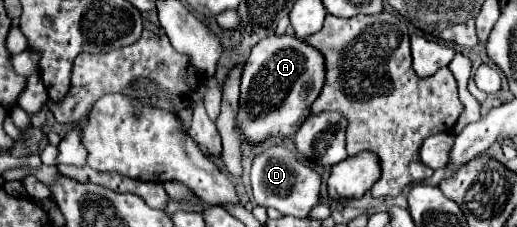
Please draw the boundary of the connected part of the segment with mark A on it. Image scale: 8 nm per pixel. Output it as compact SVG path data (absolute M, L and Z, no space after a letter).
M283 34L261 40L245 64L241 76L241 102L237 122L243 136L257 144L269 136L293 136L311 114L311 104L325 82L325 58L305 40Z

